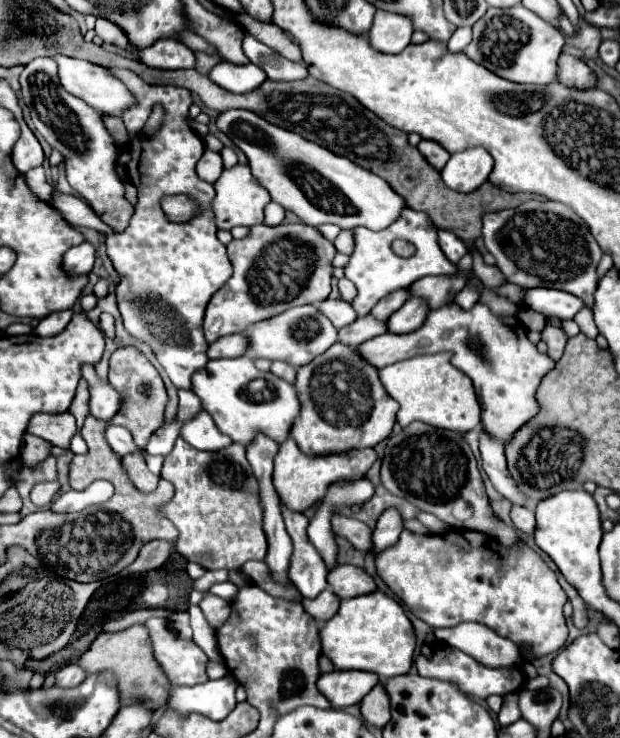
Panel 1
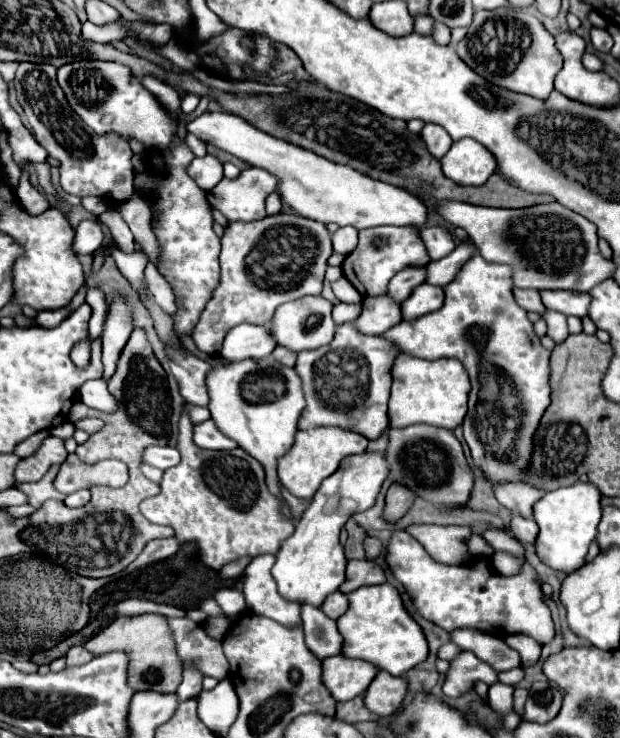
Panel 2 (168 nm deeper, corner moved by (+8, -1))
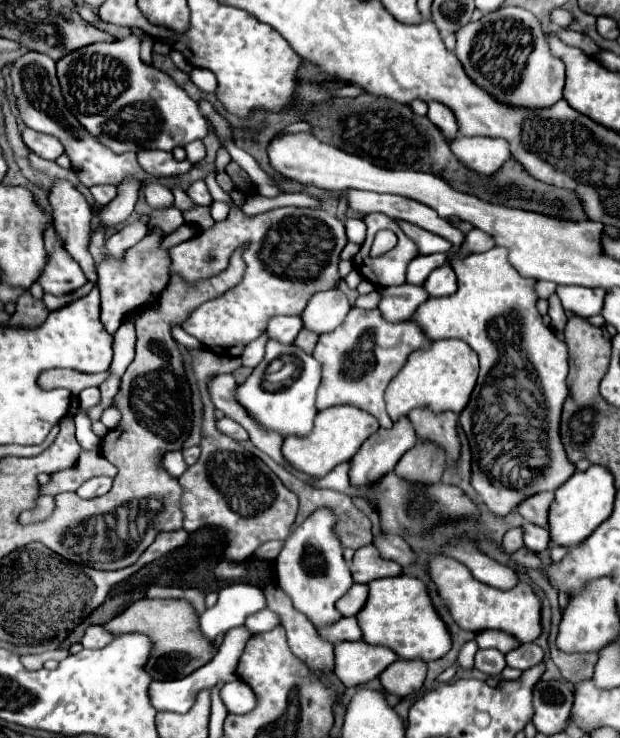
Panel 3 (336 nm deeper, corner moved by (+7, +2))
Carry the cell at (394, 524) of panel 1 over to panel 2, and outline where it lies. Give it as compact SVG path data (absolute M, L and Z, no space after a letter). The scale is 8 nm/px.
M394 482L386 494L386 510L384 510L386 520L396 522L398 518L402 518L406 514L406 510L412 506L414 498L416 498L416 494L410 488Z

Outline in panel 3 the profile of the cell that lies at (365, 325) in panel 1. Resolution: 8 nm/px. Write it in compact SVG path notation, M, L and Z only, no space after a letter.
M407 283L391 289L379 289L379 295L381 301L377 307L383 311L383 319L391 323L407 321L415 313L415 309L429 299L429 295L423 293L423 287Z

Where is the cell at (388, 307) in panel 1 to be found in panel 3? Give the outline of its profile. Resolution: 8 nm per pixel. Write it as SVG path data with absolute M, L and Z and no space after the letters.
M439 253L439 255L417 255L407 265L407 283L411 283L411 285L413 283L415 285L423 285L425 279L427 279L427 275L433 269L437 269L437 267L441 267L445 263L445 257L447 255L443 255L443 253Z

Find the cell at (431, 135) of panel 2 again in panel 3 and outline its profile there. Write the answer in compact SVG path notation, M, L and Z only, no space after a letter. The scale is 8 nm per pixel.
M431 101L429 103L429 113L427 113L429 121L435 123L435 127L443 133L443 139L445 141L453 141L457 137L457 121L453 117L453 113L441 105L441 103L435 103Z

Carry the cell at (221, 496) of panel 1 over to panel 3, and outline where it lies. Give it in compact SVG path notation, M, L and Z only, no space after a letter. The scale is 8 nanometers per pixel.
M187 349L191 355L193 373L197 379L197 387L203 401L203 421L201 421L201 455L195 465L187 467L187 471L179 477L181 493L181 509L183 509L183 529L193 533L201 527L213 525L221 527L227 533L225 561L243 563L251 557L251 553L265 541L285 539L291 531L291 525L297 515L297 497L289 491L279 477L263 465L263 461L243 449L237 441L221 435L215 429L213 403L207 395L207 379L217 373L231 373L241 367L239 357L217 357L209 349Z

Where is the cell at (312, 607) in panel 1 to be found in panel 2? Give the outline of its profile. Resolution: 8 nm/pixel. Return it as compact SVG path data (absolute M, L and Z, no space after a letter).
M334 592L334 596L326 598L326 604L322 604L322 612L326 612L326 616L338 620L346 610L348 610L348 594L344 592Z

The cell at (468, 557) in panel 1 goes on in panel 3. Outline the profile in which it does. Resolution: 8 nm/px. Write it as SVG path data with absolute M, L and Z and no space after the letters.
M431 555L427 559L427 573L431 581L437 587L439 597L445 601L449 615L453 621L465 629L465 631L485 631L485 629L501 629L513 637L517 637L521 643L535 641L543 627L541 627L541 601L537 593L527 583L517 583L509 591L497 591L485 583L479 583L471 577L469 569L461 565L459 561L443 555Z

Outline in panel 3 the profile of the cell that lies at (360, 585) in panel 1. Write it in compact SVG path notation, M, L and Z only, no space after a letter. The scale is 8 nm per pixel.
M373 545L357 549L351 561L351 575L355 583L369 583L373 579L395 577L395 575L401 575L401 571L403 571L401 565L397 565L395 561L383 559Z

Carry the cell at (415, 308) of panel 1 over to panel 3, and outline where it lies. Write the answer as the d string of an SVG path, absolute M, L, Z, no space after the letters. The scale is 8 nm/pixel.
M443 265L435 269L423 283L423 289L429 293L429 297L447 297L455 293L457 283L455 283L455 273L451 265Z

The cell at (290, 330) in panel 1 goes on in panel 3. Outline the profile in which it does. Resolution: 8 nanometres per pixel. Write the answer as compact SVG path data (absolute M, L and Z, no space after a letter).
M331 289L331 291L315 293L311 297L311 301L307 301L307 305L299 317L307 331L325 335L325 333L335 331L343 323L349 309L351 309L351 305L349 305L347 297L341 291Z

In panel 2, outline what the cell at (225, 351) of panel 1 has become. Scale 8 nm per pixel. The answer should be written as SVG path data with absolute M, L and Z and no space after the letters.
M240 324L228 332L224 346L220 350L220 356L232 362L238 362L244 358L266 358L272 354L276 346L278 344L270 334L268 326Z

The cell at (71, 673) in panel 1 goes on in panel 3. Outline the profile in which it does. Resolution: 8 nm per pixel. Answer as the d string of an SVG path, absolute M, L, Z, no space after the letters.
M93 625L93 627L89 627L89 629L85 631L85 635L83 635L83 639L81 639L81 645L83 645L85 649L101 649L101 647L105 647L109 641L113 641L113 635L107 633L103 627Z

